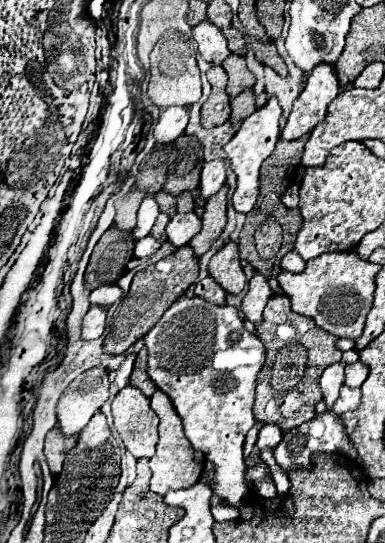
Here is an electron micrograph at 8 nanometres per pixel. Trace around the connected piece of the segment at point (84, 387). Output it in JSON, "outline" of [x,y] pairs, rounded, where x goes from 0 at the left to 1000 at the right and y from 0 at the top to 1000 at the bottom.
{"outline":[[[239,676],[203,691],[151,742],[151,783],[171,801],[203,801],[239,764],[275,742],[286,698],[275,676]]]}

